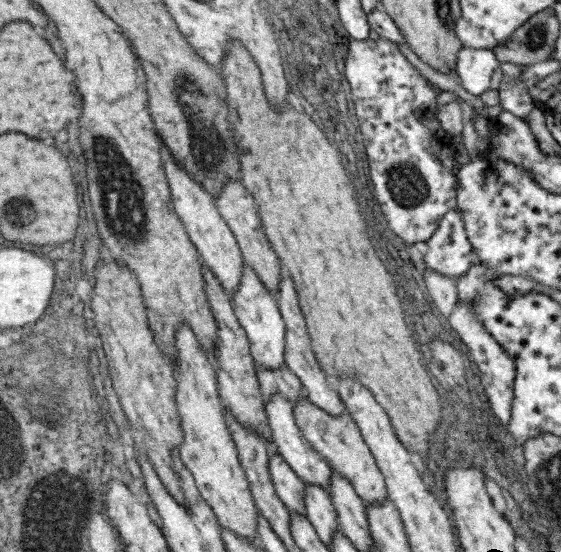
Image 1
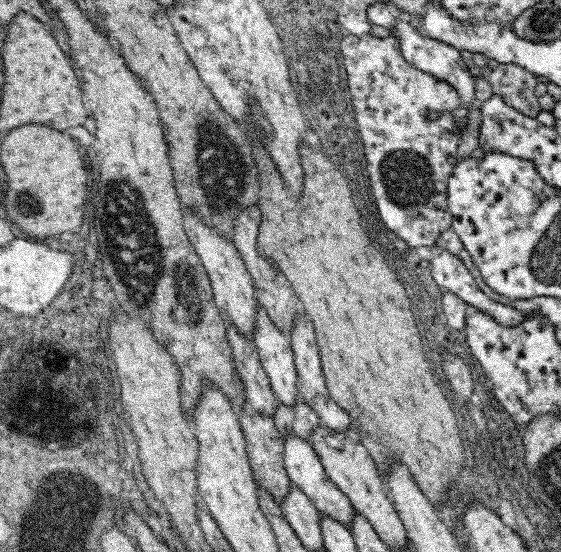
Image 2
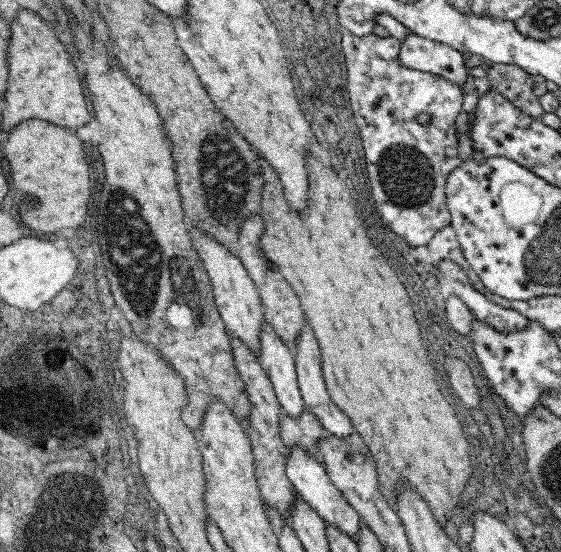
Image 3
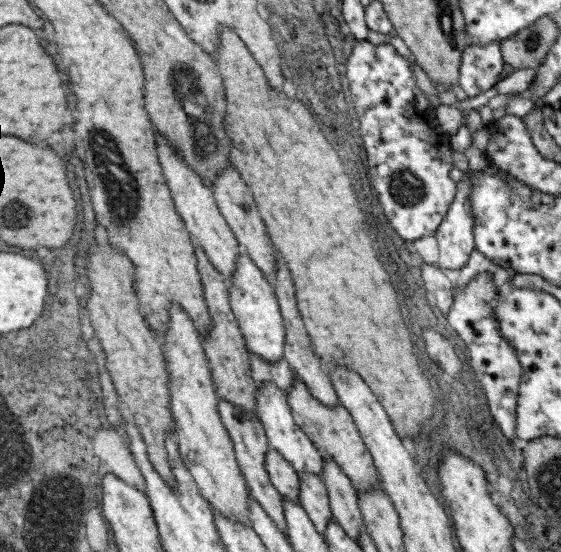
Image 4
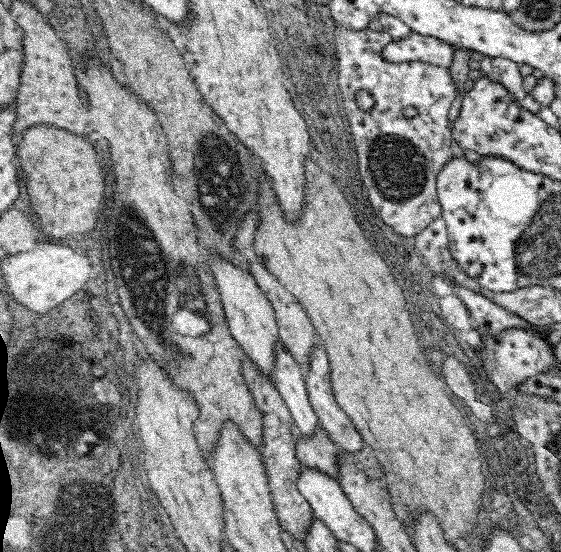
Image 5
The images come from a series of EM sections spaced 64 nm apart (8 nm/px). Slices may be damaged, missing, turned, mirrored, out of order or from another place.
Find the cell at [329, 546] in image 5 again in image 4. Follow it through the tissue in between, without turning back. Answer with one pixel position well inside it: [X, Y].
[284, 476]

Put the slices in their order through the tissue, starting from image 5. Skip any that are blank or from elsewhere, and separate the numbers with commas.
5, 3, 2, 1, 4

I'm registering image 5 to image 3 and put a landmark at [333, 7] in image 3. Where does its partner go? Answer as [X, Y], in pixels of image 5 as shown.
[325, 0]

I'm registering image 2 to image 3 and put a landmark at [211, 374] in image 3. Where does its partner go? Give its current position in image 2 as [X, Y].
[211, 374]

